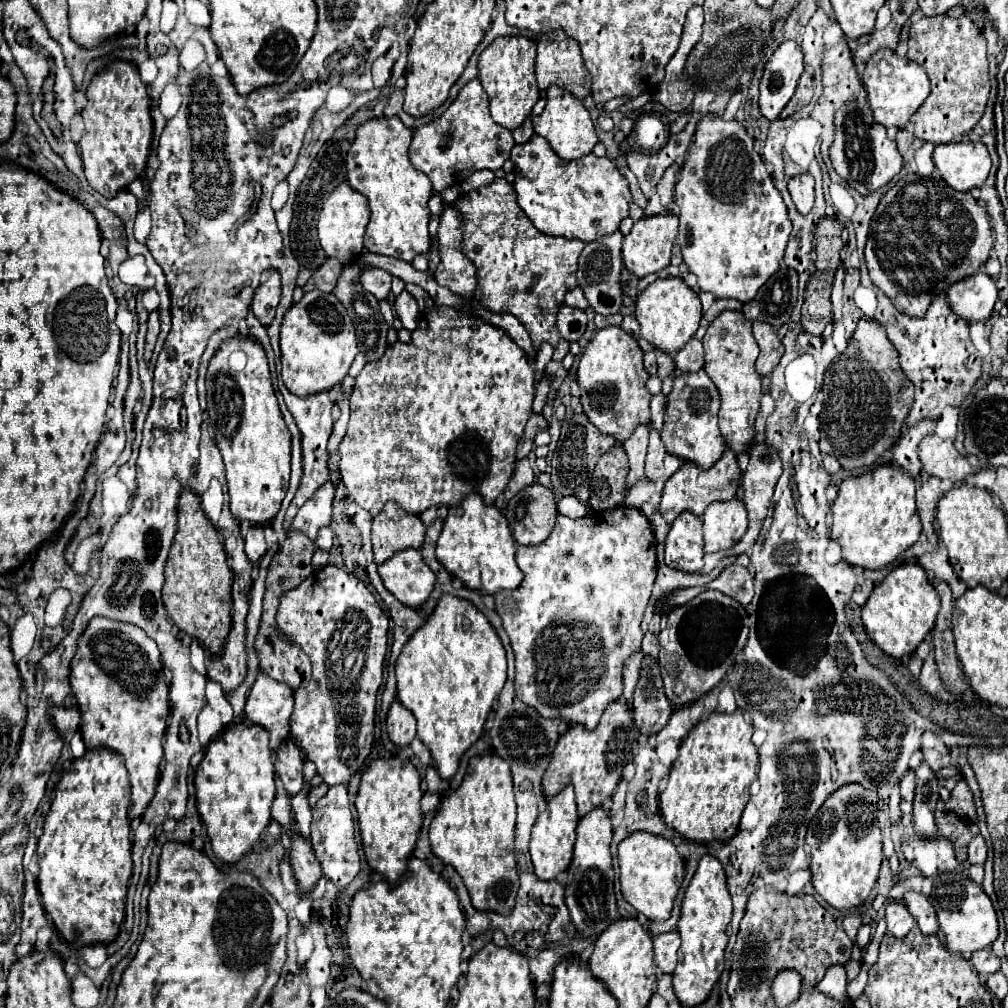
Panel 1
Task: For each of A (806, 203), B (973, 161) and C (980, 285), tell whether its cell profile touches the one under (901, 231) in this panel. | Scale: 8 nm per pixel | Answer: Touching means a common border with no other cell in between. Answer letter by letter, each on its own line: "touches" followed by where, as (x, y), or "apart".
A: apart
B: touches (948, 184)
C: touches (961, 279)

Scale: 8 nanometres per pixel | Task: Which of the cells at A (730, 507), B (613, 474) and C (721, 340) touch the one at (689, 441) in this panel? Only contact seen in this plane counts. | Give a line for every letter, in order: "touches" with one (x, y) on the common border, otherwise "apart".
A: apart
B: apart
C: touches (719, 407)

